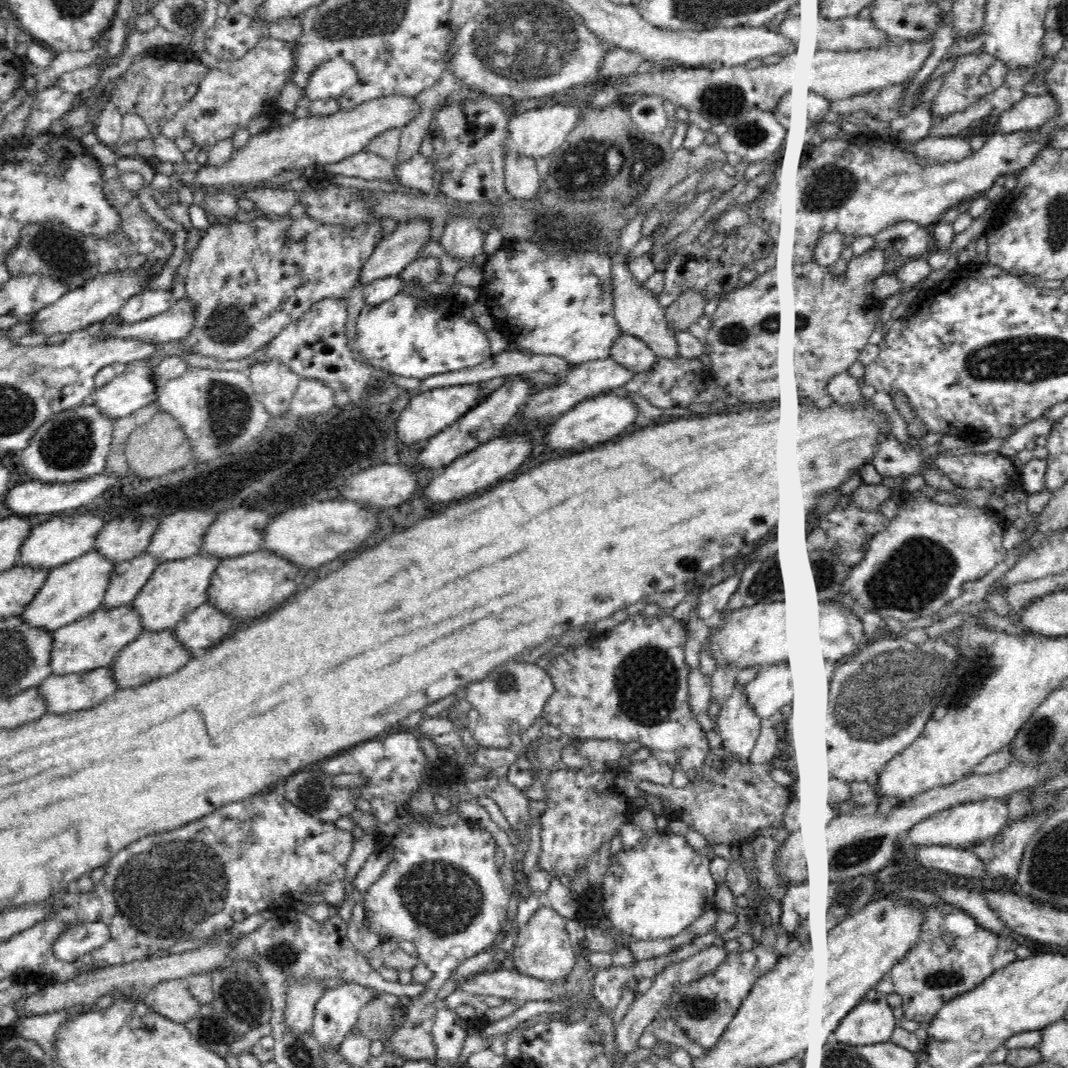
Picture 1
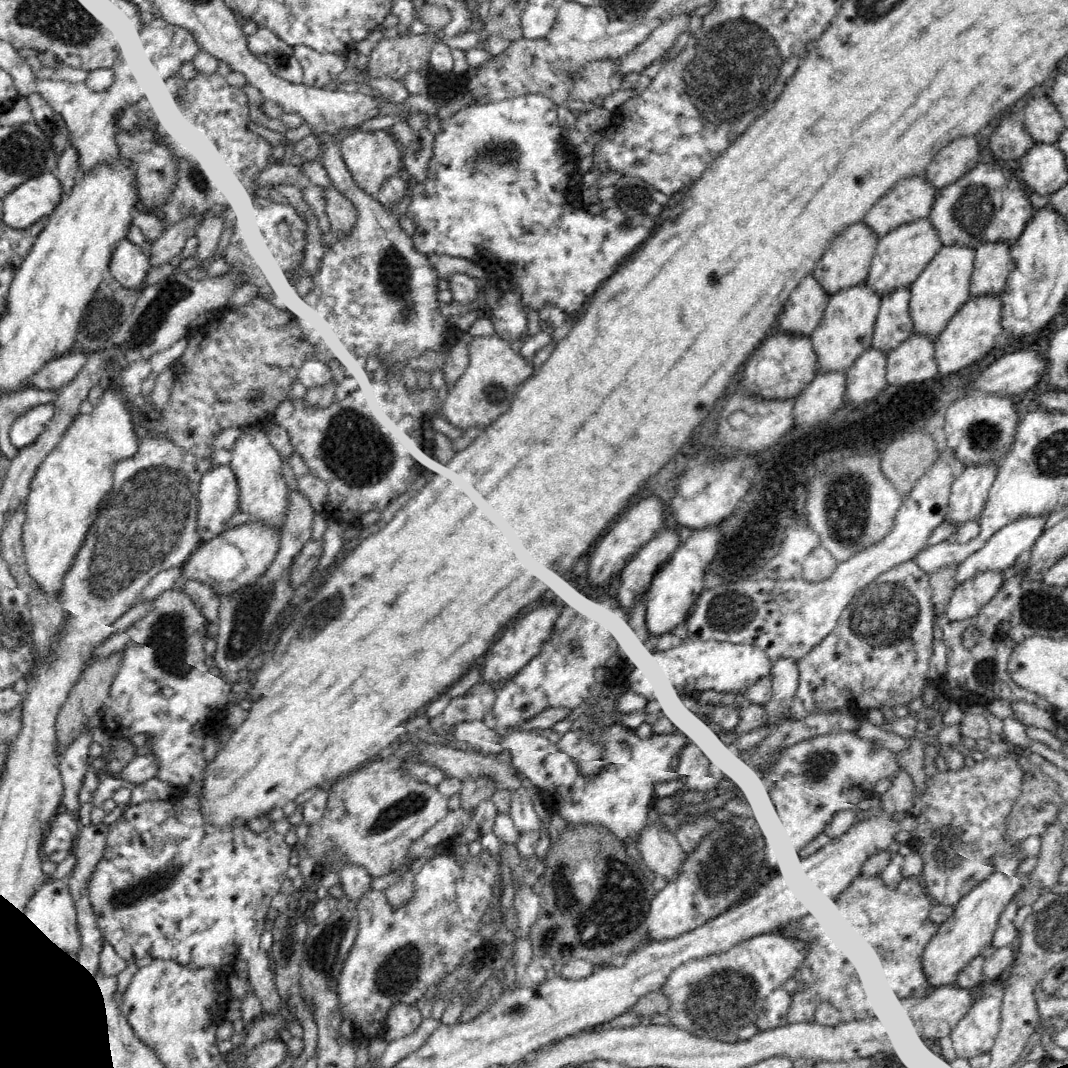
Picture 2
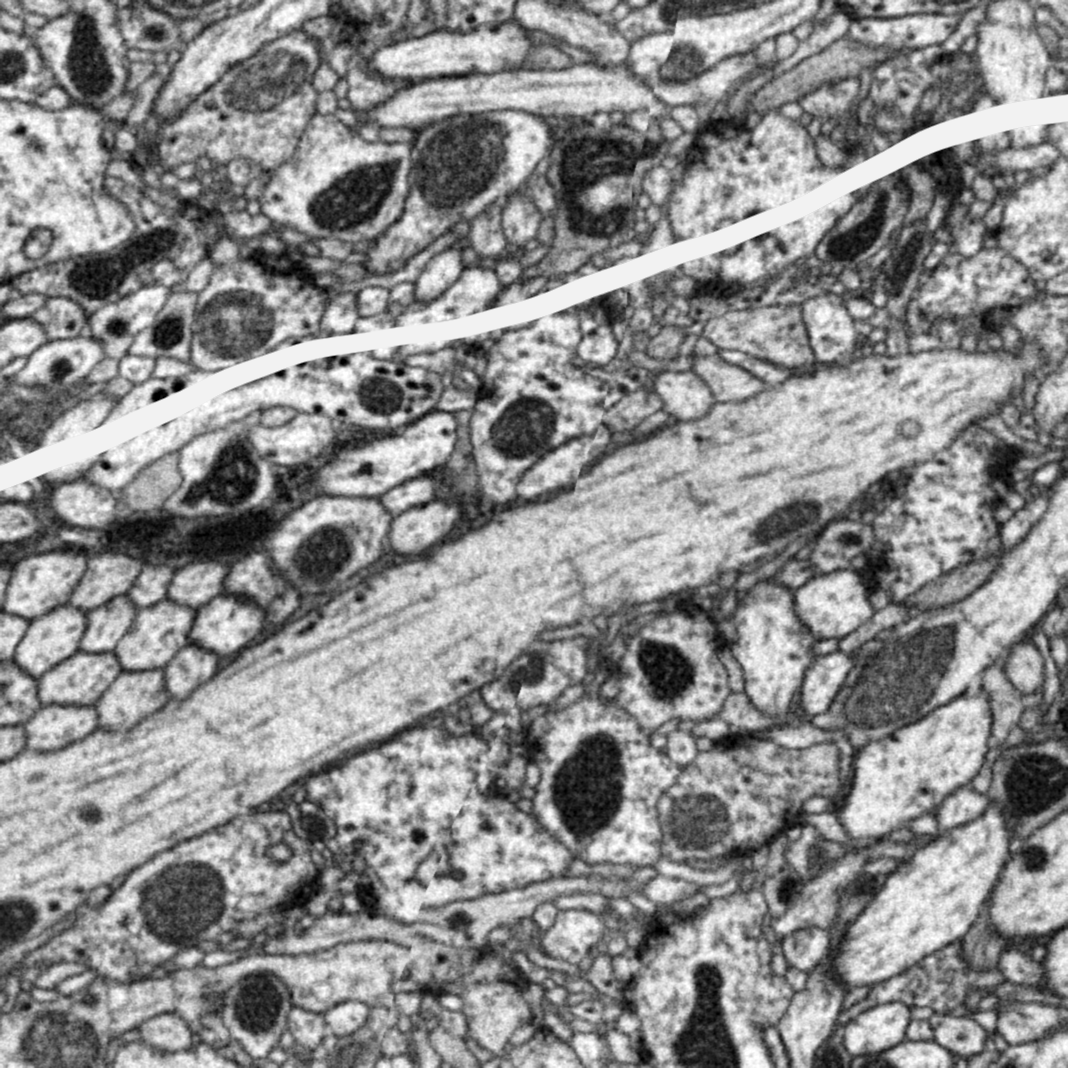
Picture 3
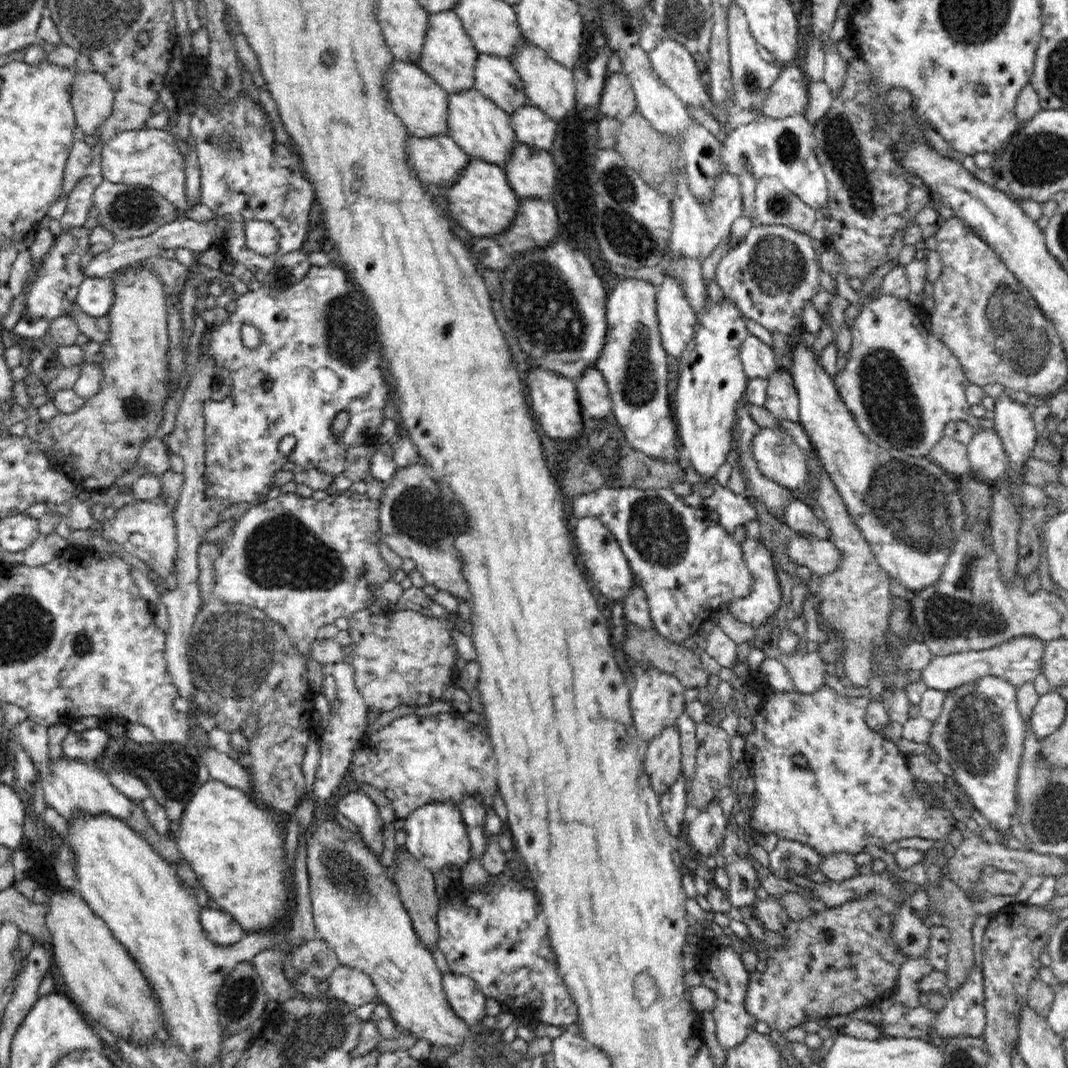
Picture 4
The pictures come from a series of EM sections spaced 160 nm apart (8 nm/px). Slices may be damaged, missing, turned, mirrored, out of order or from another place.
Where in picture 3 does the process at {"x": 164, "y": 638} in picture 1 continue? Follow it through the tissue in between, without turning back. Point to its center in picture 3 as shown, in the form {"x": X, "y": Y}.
{"x": 134, "y": 695}

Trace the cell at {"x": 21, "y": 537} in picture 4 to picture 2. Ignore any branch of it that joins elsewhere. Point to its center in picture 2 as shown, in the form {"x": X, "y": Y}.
{"x": 317, "y": 69}

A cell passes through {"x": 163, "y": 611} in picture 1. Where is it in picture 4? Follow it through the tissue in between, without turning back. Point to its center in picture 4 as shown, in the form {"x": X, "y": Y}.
{"x": 482, "y": 130}

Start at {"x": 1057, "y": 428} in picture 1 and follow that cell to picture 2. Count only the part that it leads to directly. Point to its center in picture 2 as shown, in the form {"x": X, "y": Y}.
{"x": 75, "y": 761}

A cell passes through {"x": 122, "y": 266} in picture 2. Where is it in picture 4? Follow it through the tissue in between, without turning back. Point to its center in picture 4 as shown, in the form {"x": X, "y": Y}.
{"x": 88, "y": 745}

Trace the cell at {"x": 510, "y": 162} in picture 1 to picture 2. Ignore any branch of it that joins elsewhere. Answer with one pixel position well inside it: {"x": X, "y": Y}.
{"x": 662, "y": 854}

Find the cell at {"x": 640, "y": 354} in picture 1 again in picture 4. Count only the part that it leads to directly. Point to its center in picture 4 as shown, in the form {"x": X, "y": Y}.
{"x": 656, "y": 699}

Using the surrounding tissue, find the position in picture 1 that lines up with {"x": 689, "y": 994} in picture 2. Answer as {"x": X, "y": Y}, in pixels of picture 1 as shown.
{"x": 550, "y": 56}

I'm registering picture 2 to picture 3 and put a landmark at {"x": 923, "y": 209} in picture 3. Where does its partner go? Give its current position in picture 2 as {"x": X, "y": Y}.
{"x": 292, "y": 988}

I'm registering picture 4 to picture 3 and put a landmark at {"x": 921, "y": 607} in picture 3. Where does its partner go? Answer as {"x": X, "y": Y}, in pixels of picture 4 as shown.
{"x": 414, "y": 904}

